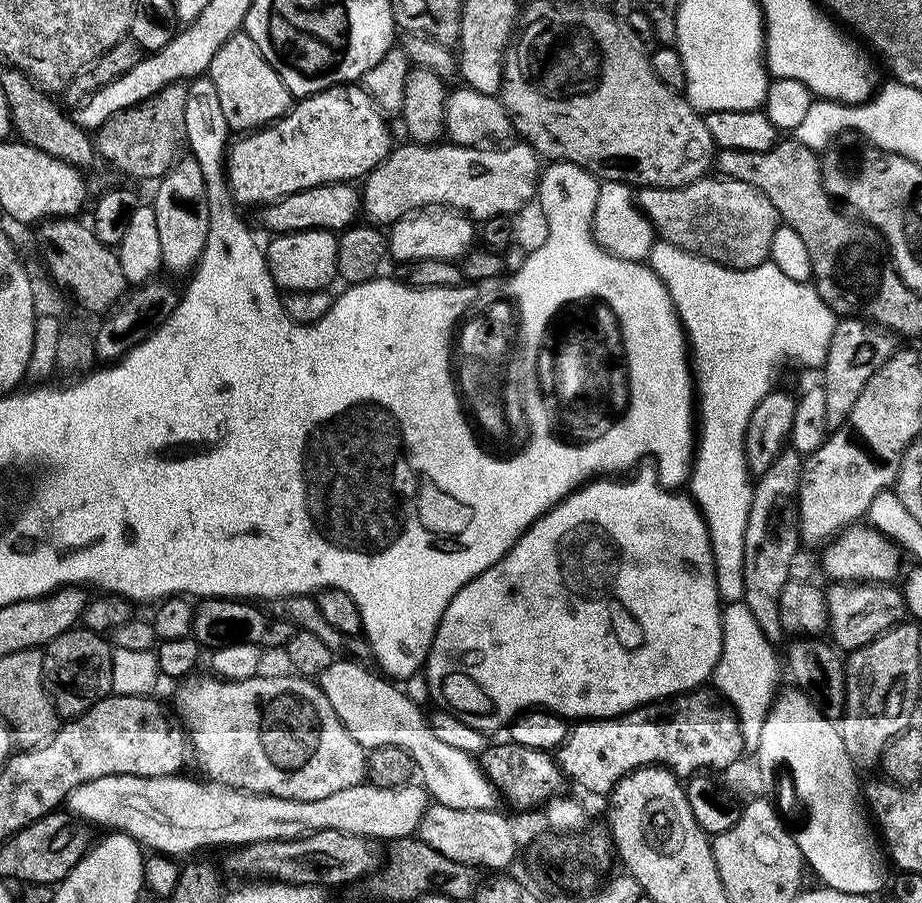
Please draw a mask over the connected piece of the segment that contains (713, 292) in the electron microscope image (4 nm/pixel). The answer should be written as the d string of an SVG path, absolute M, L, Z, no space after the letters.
M656 242L649 251L646 263L666 286L684 325L690 349L694 400L698 405L698 435L694 440L692 474L686 481L686 488L708 527L714 554L716 589L721 601L740 602L744 598L742 538L746 538L746 518L750 518L753 486L744 449L750 414L754 414L754 406L758 406L758 402L773 391L775 384L772 383L787 360L797 360L804 368L823 369L837 317L825 306L811 283L786 278L786 274L770 262L750 270L723 268L721 264L704 260L673 244Z

